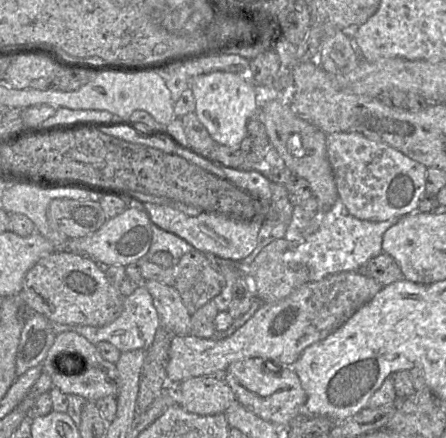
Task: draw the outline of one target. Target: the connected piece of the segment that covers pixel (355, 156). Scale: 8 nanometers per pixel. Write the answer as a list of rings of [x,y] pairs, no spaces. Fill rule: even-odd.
[[[334,132],[327,134],[326,139],[327,157],[338,198],[352,216],[361,220],[385,221],[417,211],[425,193],[427,167],[358,132]]]

